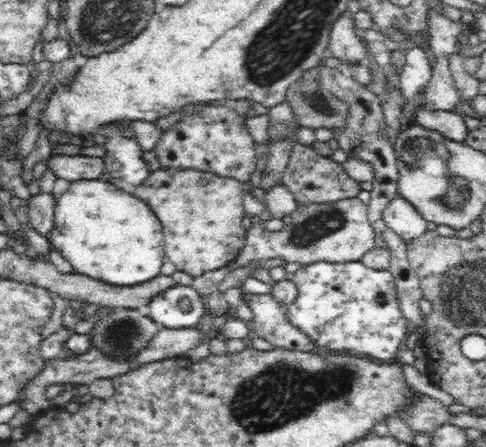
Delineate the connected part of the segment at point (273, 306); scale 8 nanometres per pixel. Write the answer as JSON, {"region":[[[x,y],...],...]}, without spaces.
{"region":[[[240,290],[241,302],[244,302],[254,314],[249,323],[254,335],[262,338],[284,350],[296,352],[314,352],[307,340],[289,328],[285,322],[286,305],[276,302],[270,293],[260,294],[254,291]]]}

